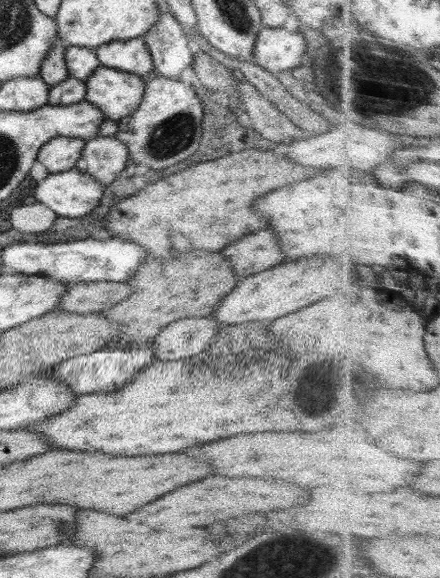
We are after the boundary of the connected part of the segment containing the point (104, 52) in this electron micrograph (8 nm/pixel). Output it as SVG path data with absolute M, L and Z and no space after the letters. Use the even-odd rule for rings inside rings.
M142 38L116 40L94 49L102 66L139 76L153 70L153 61Z

